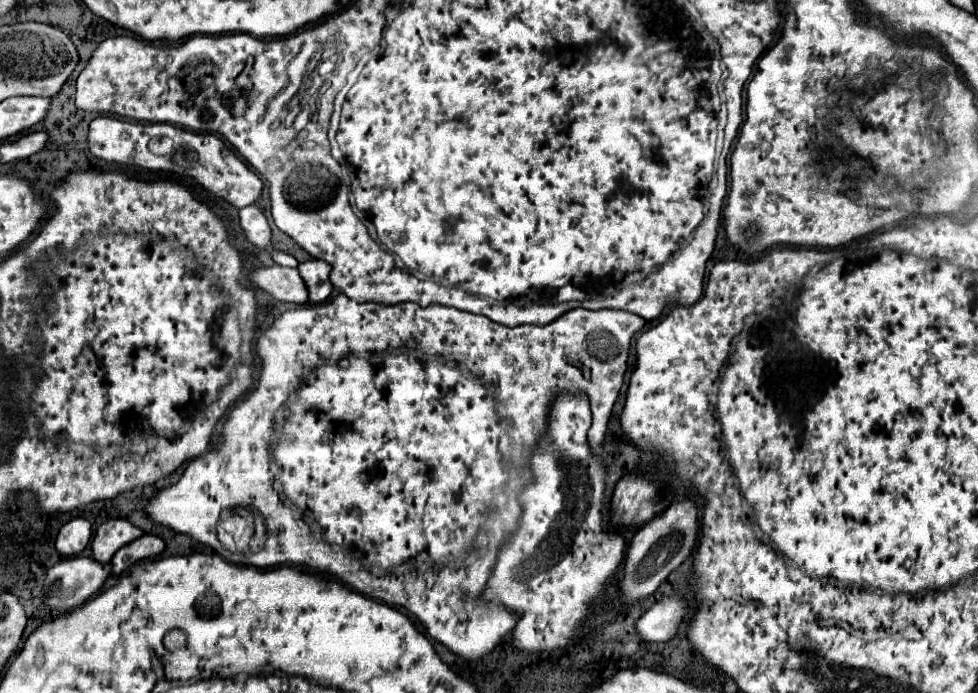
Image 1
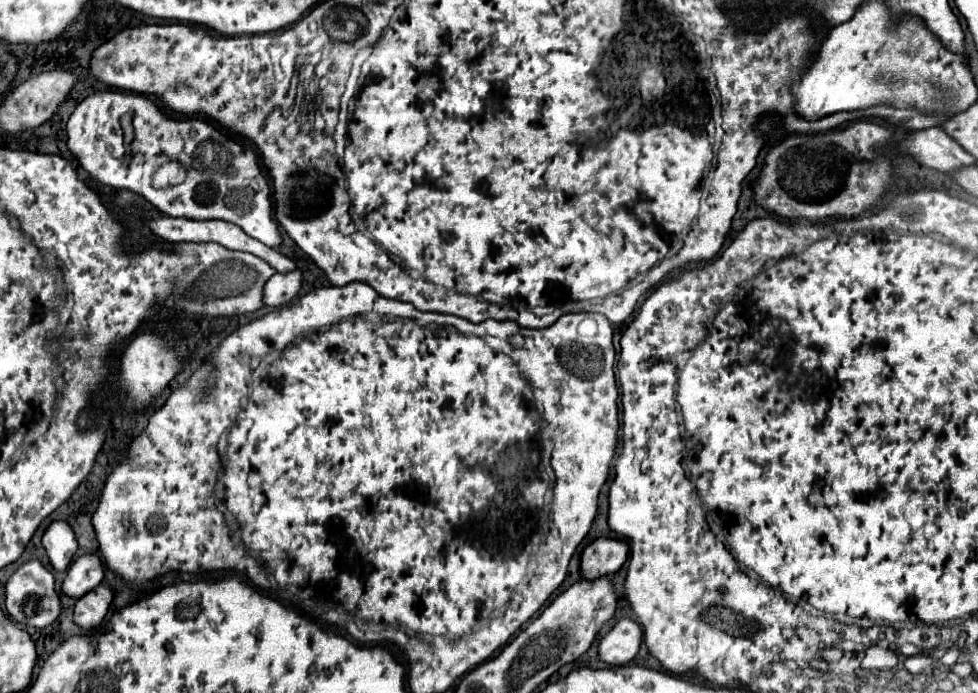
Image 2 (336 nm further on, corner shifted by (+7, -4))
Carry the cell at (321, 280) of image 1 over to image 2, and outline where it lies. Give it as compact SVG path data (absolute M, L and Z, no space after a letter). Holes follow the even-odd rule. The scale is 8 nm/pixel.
M296 268L288 274L274 274L264 288L264 304L278 308L288 304L302 288L302 272Z

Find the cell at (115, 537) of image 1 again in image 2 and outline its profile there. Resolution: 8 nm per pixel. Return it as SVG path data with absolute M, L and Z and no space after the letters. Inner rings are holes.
M84 554L70 564L68 574L62 582L62 592L72 598L80 598L84 596L84 592L90 592L102 580L104 580L102 560L96 554Z

